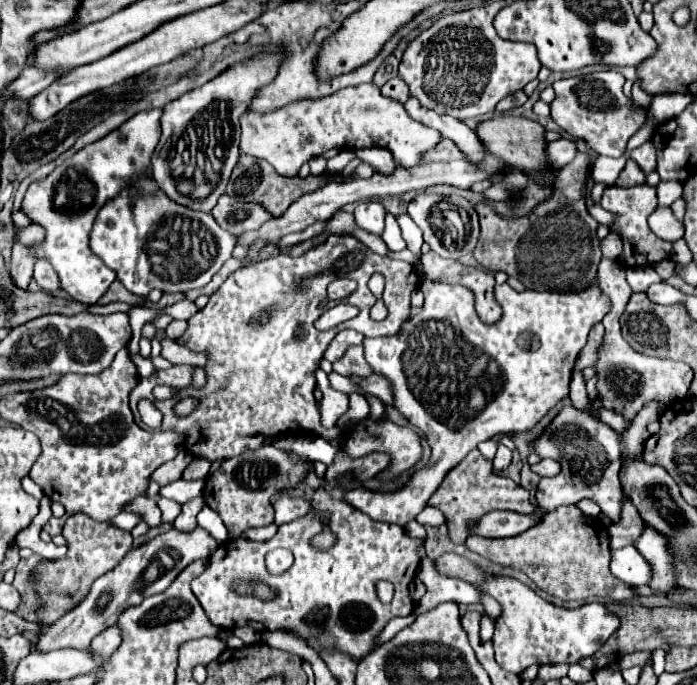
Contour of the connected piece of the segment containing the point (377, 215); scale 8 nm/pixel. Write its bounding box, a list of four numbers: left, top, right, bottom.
[355,201,385,235]

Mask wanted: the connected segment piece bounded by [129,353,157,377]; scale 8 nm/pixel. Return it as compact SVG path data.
M129 353L129 357L131 357L131 361L135 363L135 367L137 367L137 371L139 371L139 375L141 377L151 377L157 369L155 369L155 365L151 363L151 357L141 357L139 353Z

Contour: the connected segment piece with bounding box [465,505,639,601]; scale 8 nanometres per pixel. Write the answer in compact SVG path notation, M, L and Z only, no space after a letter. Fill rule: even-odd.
M565 505L555 509L555 513L549 513L539 525L531 527L527 533L505 539L489 539L473 535L467 539L465 547L469 551L483 555L493 563L523 571L541 591L563 601L577 601L577 599L605 597L605 595L613 601L639 597L635 589L613 577L609 571L611 549L605 525L595 517L587 517L577 505Z

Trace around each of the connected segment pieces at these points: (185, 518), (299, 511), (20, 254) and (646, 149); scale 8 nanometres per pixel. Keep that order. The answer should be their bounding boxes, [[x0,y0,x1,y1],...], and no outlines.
[[173,496,205,531],[273,493,311,525],[9,243,35,289],[631,141,657,173]]

